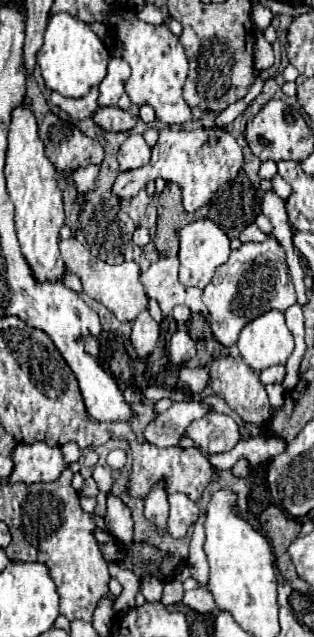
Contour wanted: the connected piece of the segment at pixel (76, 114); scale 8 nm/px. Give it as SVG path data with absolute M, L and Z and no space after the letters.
M94 86L86 96L82 96L82 98L66 98L66 96L58 94L58 92L52 92L52 102L54 102L60 110L68 112L72 120L90 118L90 116L96 112L96 108L98 108L96 98L98 98L98 88L96 88L96 86Z

